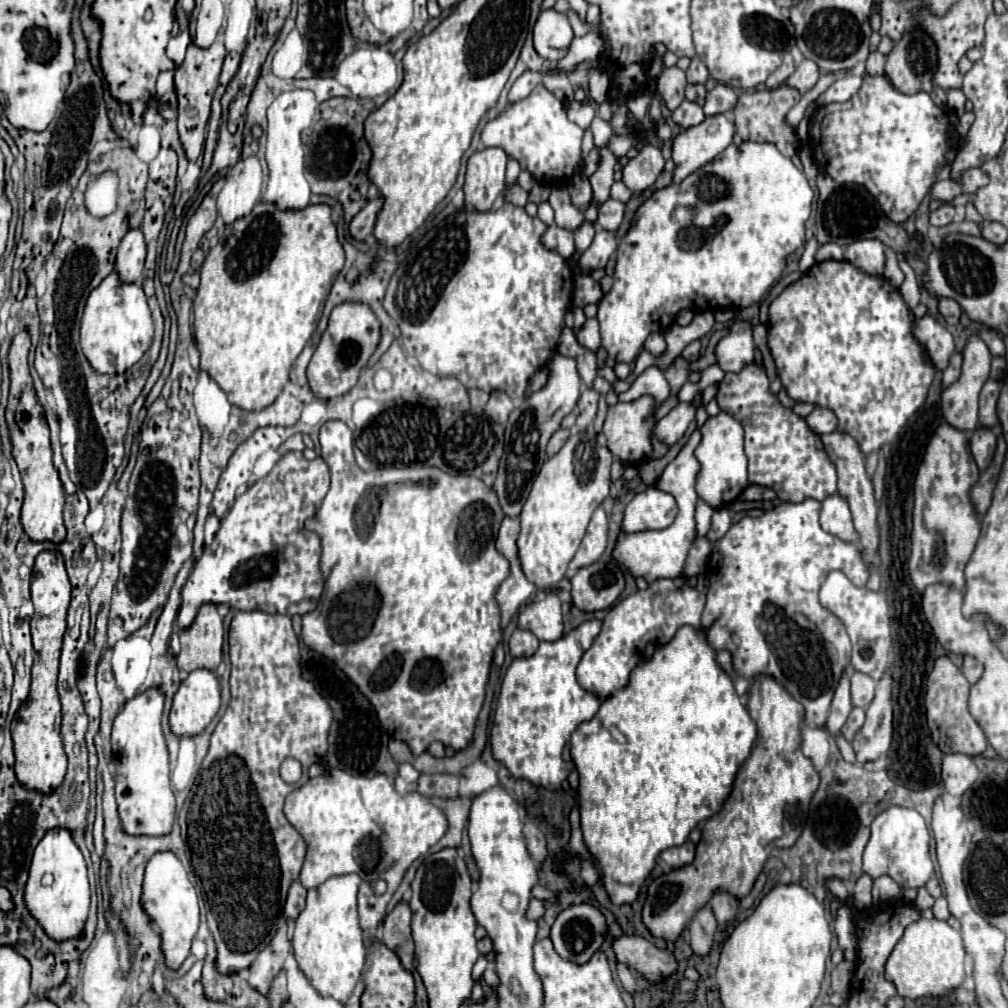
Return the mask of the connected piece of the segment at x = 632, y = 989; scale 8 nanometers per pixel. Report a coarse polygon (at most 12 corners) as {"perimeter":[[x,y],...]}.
{"perimeter":[[618,963],[622,987],[634,997],[636,979],[626,965]]}

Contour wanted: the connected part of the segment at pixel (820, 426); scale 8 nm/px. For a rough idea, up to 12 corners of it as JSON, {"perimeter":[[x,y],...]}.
{"perimeter":[[816,407],[808,415],[814,433],[832,433],[838,417],[826,407]]}

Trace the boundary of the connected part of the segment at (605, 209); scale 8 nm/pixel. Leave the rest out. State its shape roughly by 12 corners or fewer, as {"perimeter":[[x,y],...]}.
{"perimeter":[[608,199],[598,209],[598,225],[616,231],[624,203]]}

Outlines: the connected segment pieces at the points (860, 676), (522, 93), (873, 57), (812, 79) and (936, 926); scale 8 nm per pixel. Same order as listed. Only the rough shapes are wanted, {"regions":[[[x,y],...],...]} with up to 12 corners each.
{"regions":[[[852,673],[852,705],[866,709],[874,699],[876,681]],[[534,71],[522,73],[514,81],[508,101],[528,97],[542,75]],[[872,51],[866,61],[866,73],[872,77],[884,73],[886,57]],[[810,59],[796,67],[786,85],[804,95],[820,77],[818,65]],[[946,921],[910,923],[886,961],[904,999],[944,997],[966,977]]]}

